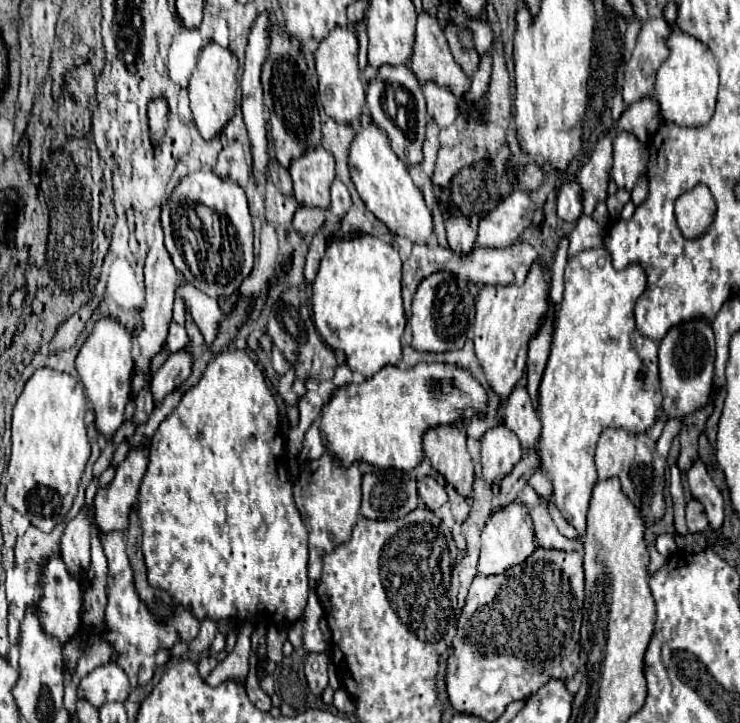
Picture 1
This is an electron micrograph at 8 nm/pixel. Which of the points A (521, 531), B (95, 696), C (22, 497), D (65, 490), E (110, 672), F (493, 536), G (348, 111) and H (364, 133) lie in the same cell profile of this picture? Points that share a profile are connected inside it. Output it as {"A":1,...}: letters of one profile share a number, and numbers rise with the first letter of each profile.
{"A":1,"B":2,"C":3,"D":3,"E":2,"F":1,"G":4,"H":5}

